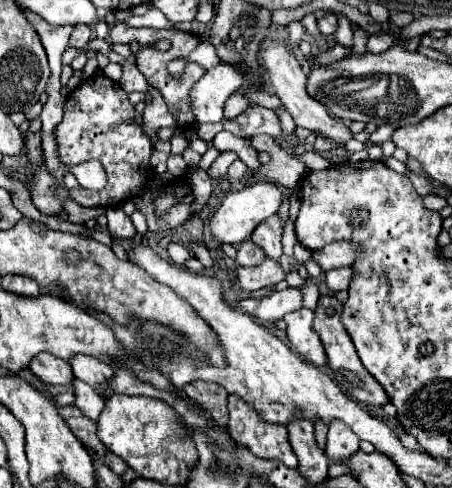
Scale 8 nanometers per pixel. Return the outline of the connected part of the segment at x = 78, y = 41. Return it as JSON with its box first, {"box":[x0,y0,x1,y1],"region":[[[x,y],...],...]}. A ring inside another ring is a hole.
{"box":[70,24,92,50],"region":[[[76,24],[74,26],[74,32],[72,32],[72,36],[70,36],[70,48],[76,48],[76,50],[82,50],[88,42],[92,40],[92,30],[90,30],[90,26],[86,26],[86,24]]]}

